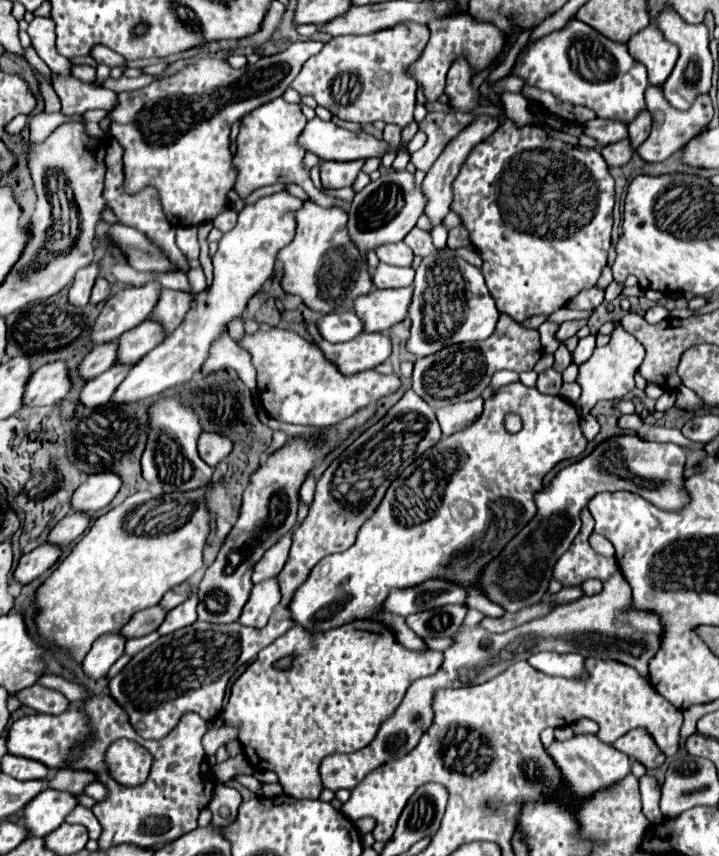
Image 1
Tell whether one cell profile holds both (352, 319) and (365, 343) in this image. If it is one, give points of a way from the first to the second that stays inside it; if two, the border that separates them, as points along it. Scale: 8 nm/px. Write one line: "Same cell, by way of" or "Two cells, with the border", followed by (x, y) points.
Two cells, with the border (316, 323), (316, 327), (319, 327), (320, 335), (323, 335), (325, 340), (332, 343), (354, 340), (364, 331)

